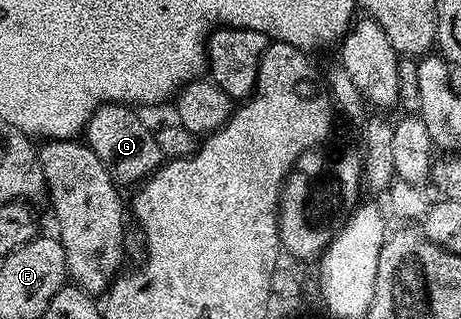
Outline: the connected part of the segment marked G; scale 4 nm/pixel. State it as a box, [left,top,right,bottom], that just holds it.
[83,104,163,185]

